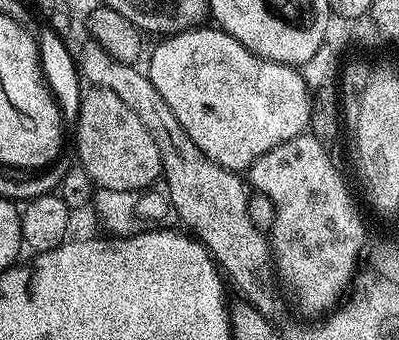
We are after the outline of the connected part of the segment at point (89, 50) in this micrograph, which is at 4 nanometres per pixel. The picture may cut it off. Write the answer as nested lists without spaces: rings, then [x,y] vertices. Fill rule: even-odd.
[[[87,44],[82,50],[82,58],[80,56],[81,77],[87,83],[90,81],[91,87],[107,90],[113,92],[115,96],[120,96],[120,100],[124,100],[124,104],[128,104],[128,108],[132,108],[132,112],[136,112],[136,116],[140,116],[140,124],[144,124],[144,128],[148,128],[152,140],[156,140],[156,148],[160,152],[160,160],[162,161],[164,187],[170,194],[173,213],[176,218],[179,218],[187,226],[185,229],[210,251],[210,257],[214,259],[219,271],[229,281],[231,278],[234,281],[235,288],[242,293],[239,295],[252,306],[266,308],[266,305],[270,302],[269,282],[270,274],[272,278],[270,263],[272,255],[267,235],[256,229],[252,222],[248,220],[246,208],[247,183],[243,179],[242,183],[238,179],[241,177],[235,171],[226,170],[220,164],[208,160],[208,156],[204,156],[204,152],[200,152],[200,148],[196,148],[196,144],[192,144],[192,136],[188,136],[188,132],[184,132],[184,128],[180,128],[180,120],[176,120],[176,112],[172,112],[172,108],[168,108],[164,96],[160,96],[160,92],[156,92],[156,84],[152,84],[149,73],[142,71],[141,74],[138,69],[137,65],[129,66],[123,62],[112,60],[112,56],[108,56],[108,52],[104,52],[104,48],[93,44]]]

